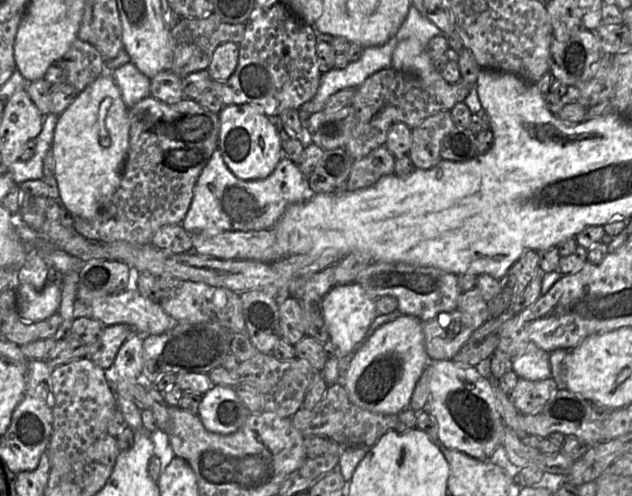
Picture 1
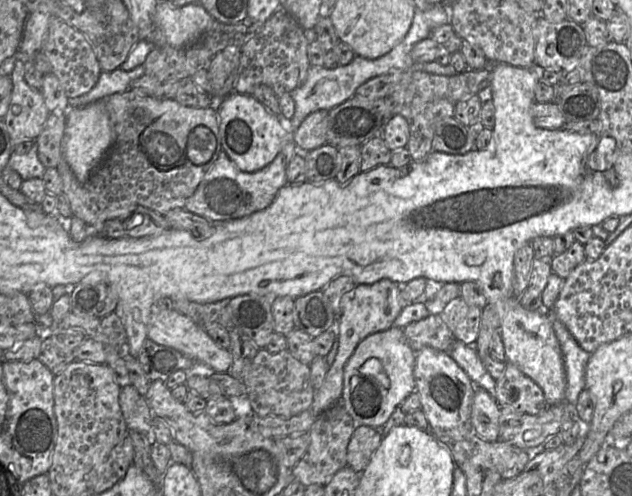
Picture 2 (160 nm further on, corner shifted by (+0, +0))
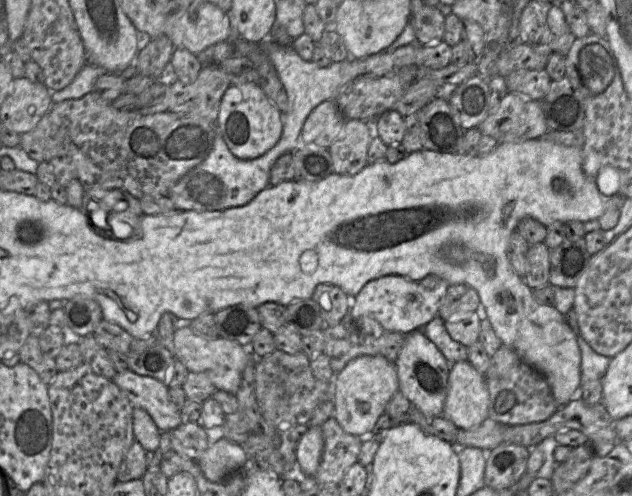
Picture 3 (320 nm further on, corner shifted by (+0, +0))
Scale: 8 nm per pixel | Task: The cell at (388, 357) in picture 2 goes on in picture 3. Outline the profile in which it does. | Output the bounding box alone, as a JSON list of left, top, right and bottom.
[334,355,399,437]

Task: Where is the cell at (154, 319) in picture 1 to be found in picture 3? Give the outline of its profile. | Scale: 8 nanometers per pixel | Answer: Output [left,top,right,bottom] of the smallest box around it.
[172,324,255,395]

